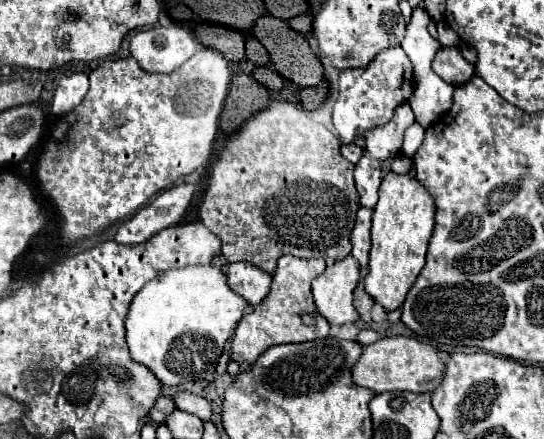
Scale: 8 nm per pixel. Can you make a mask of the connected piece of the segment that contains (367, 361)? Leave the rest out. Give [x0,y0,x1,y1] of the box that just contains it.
[351,336,443,394]

